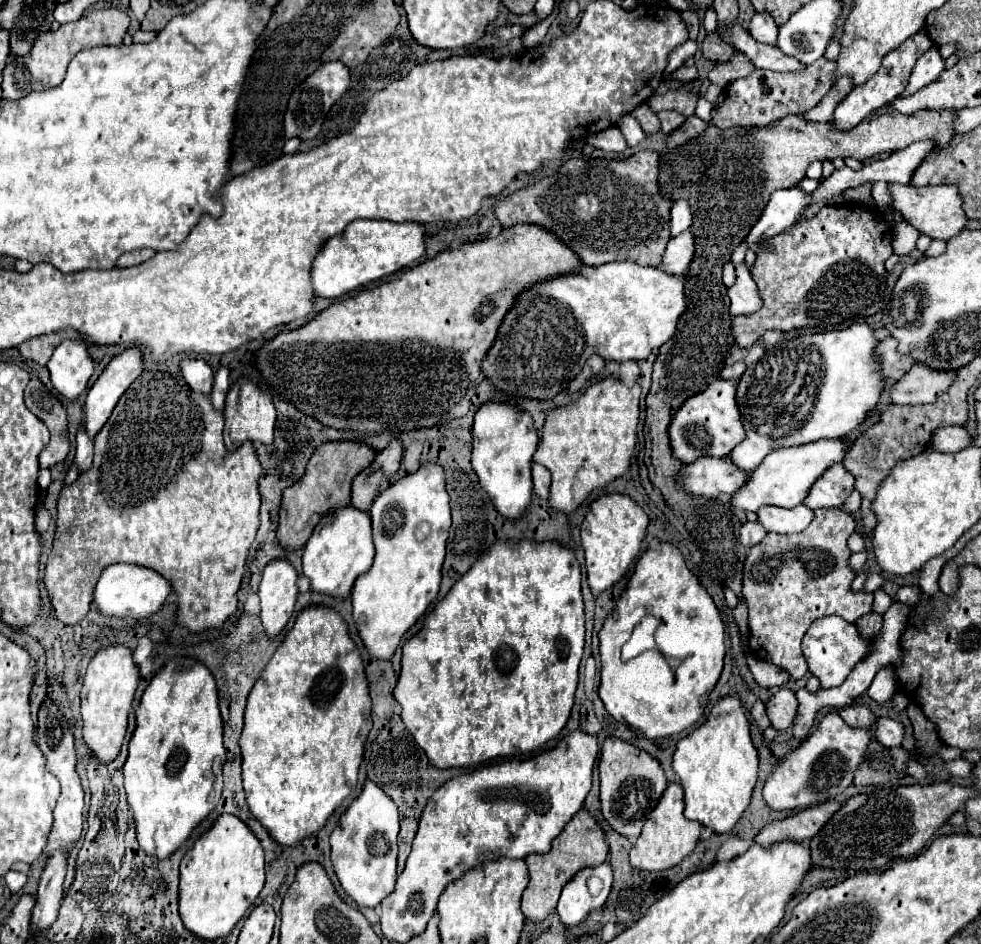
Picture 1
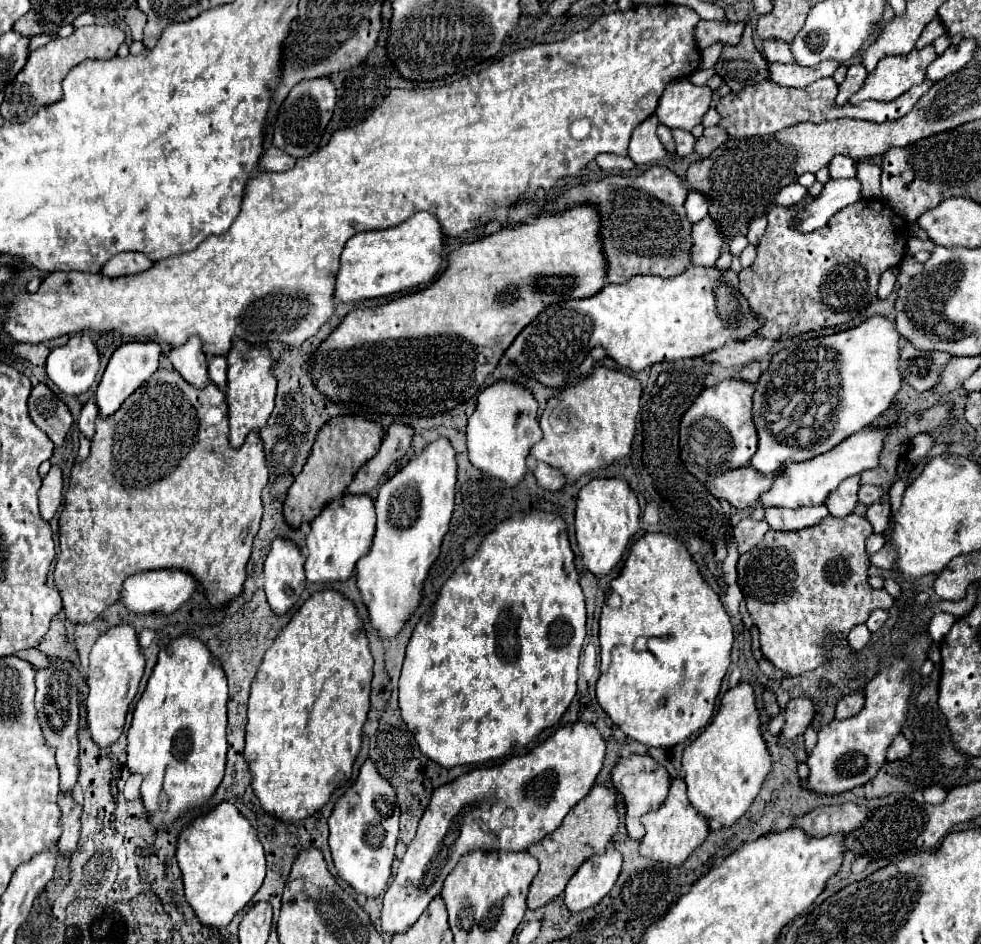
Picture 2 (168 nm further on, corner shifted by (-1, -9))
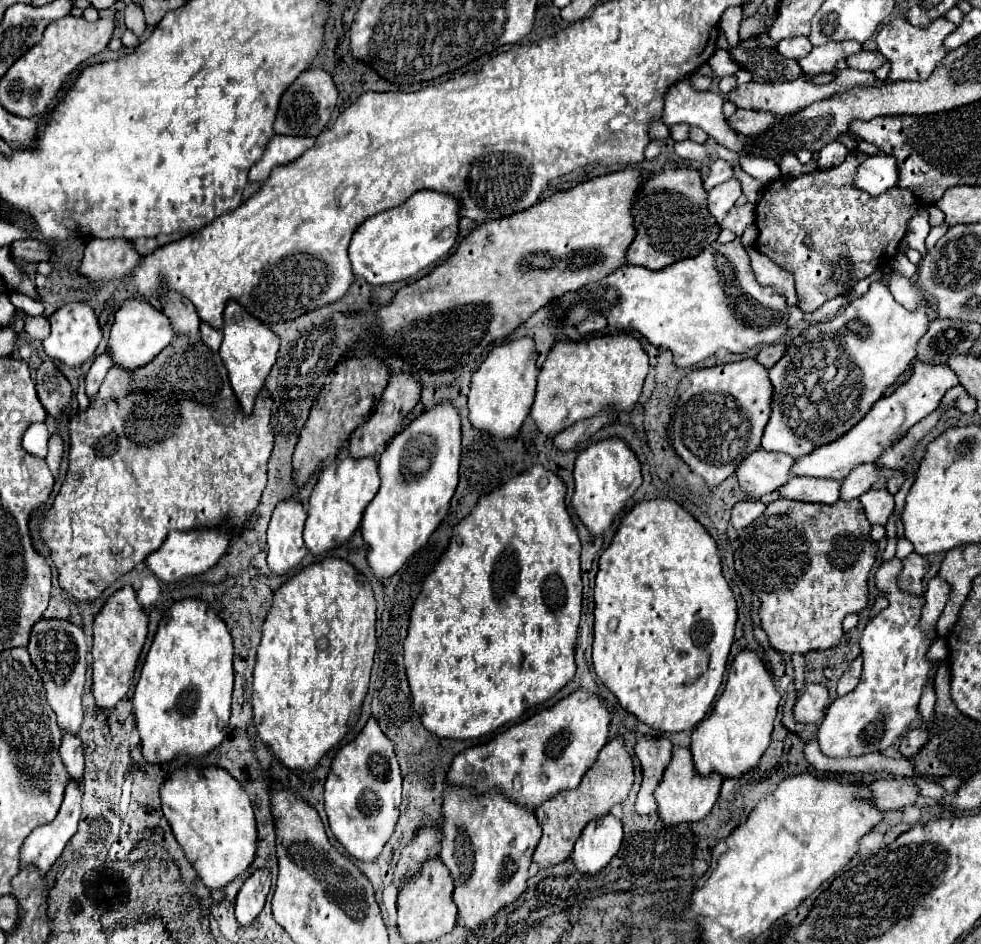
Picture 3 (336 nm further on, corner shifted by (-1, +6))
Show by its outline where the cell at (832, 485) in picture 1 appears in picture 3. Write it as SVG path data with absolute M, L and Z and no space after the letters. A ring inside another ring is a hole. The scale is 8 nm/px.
M859 464L841 482L841 500L855 500L879 480L875 464Z

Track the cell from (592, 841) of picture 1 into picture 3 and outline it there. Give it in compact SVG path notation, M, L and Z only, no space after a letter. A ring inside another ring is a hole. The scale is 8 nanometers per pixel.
M615 738L603 746L595 764L583 776L579 788L559 792L557 796L553 796L551 800L547 800L545 804L539 806L537 820L543 830L543 836L541 836L541 842L537 844L537 850L533 854L533 862L537 864L537 868L549 868L559 862L565 862L571 856L573 844L577 842L583 828L591 820L597 820L597 816L609 814L615 804L623 804L627 800L629 790L633 786L633 780L635 780L633 760L625 750L623 740Z

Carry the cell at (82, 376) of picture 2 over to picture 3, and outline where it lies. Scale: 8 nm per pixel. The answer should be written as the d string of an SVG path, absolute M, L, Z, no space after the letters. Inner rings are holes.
M85 302L65 304L49 318L49 322L51 322L51 334L43 340L43 350L51 360L59 360L71 368L77 368L95 354L95 348L101 342L101 328L91 306L87 306Z

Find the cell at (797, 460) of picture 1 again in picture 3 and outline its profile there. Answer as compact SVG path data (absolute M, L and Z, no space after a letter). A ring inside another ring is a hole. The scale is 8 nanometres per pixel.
M917 360L913 376L903 386L899 386L893 394L883 396L871 408L871 412L867 412L867 416L863 416L863 420L859 424L855 424L851 428L851 432L847 432L847 436L841 436L839 440L825 444L823 448L815 450L807 456L797 458L791 468L791 476L843 480L857 464L875 462L883 454L885 448L899 442L909 432L909 428L915 426L925 416L929 416L939 406L945 392L957 384L959 384L959 376L947 364L931 366L931 364Z

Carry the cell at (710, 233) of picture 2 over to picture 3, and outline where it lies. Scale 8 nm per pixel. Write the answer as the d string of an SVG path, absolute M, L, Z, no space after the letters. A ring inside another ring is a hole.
M731 178L707 192L707 210L713 214L719 226L725 220L727 212L735 206L739 196L741 196L741 184L737 178Z

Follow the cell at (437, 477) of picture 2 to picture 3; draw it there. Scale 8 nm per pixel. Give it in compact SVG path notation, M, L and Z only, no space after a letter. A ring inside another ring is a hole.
M449 402L425 410L387 444L379 458L381 488L363 512L361 522L367 562L381 584L397 574L397 570L401 570L405 562L427 544L429 536L447 516L459 480L459 460L461 422L459 412Z

